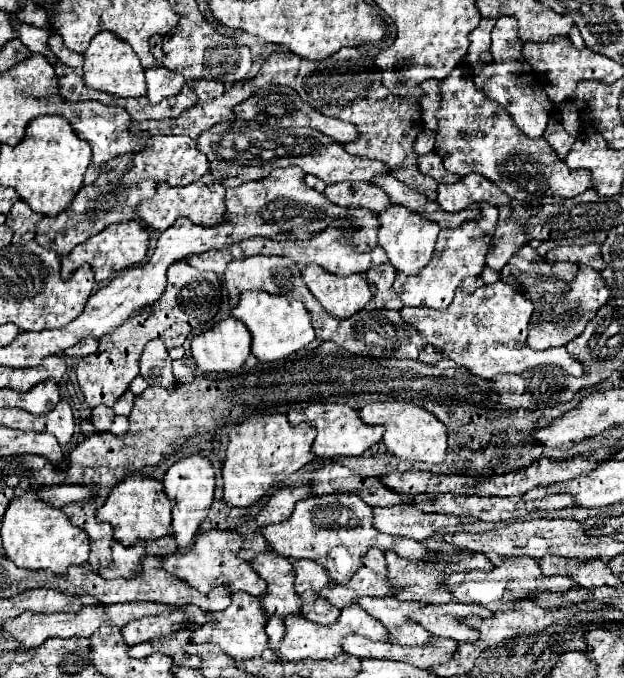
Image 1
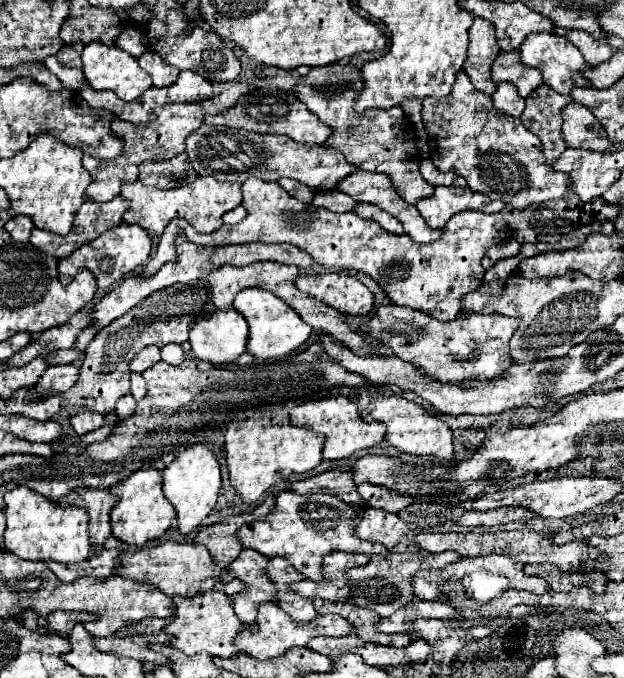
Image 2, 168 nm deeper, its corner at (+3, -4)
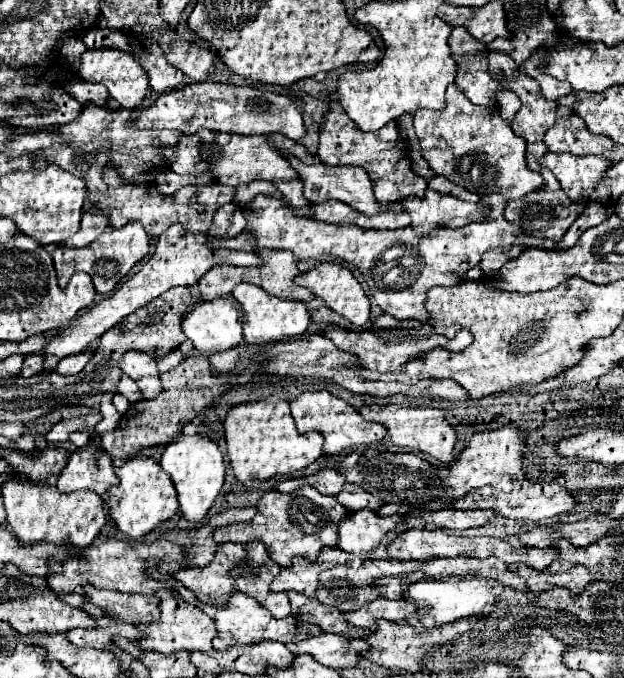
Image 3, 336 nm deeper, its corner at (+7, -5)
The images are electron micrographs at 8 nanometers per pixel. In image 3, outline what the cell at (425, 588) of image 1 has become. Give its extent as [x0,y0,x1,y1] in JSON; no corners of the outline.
[318,567,380,611]

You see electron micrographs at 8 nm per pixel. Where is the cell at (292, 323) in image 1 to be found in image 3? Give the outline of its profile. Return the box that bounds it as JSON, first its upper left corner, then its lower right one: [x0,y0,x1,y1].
[232,283,310,347]

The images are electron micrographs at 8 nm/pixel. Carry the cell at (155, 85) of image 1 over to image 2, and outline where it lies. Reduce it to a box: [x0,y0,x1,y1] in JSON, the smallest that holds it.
[138,50,180,88]

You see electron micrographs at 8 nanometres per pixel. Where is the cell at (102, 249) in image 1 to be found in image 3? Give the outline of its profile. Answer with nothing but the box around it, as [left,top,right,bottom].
[52,223,150,293]

